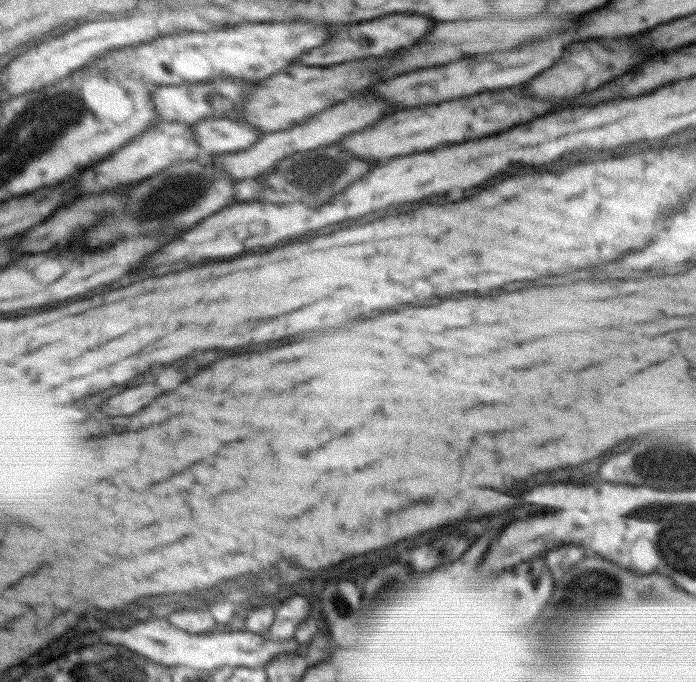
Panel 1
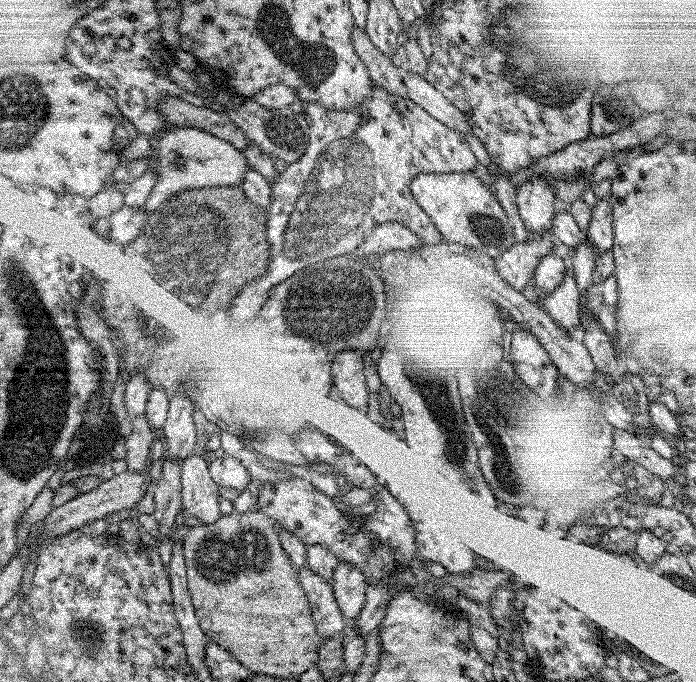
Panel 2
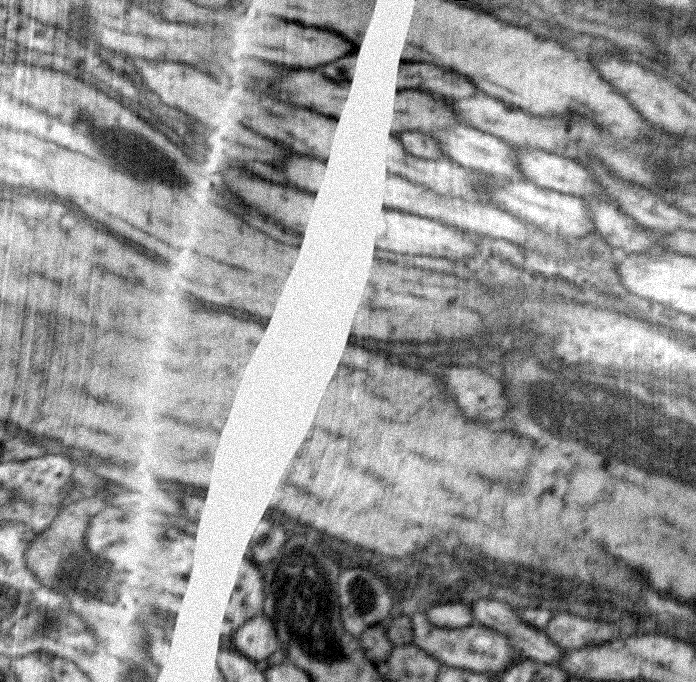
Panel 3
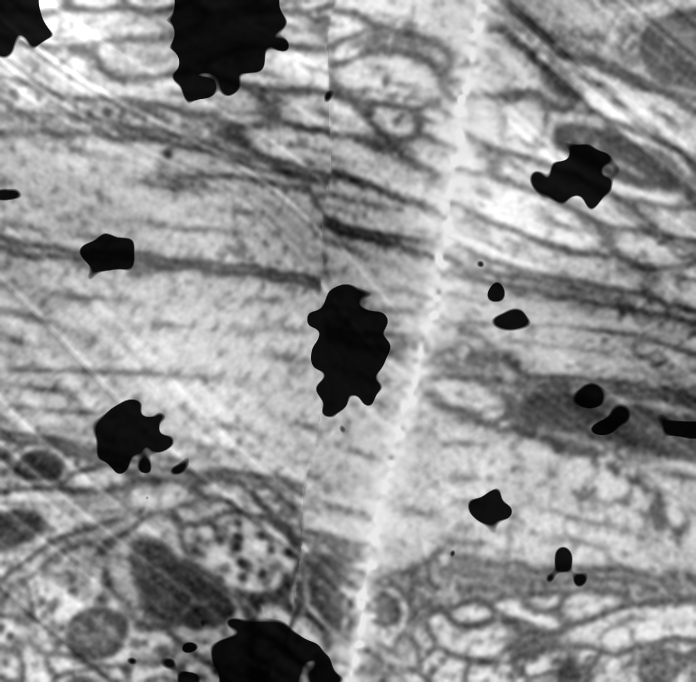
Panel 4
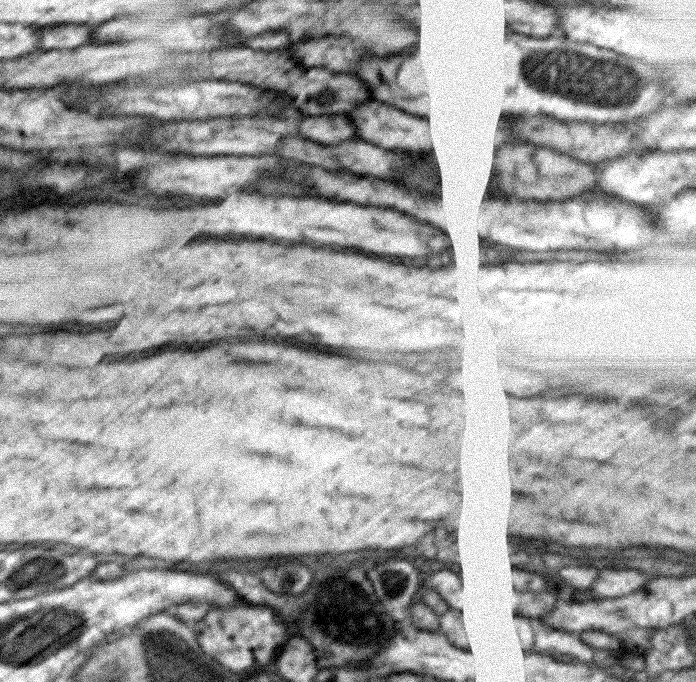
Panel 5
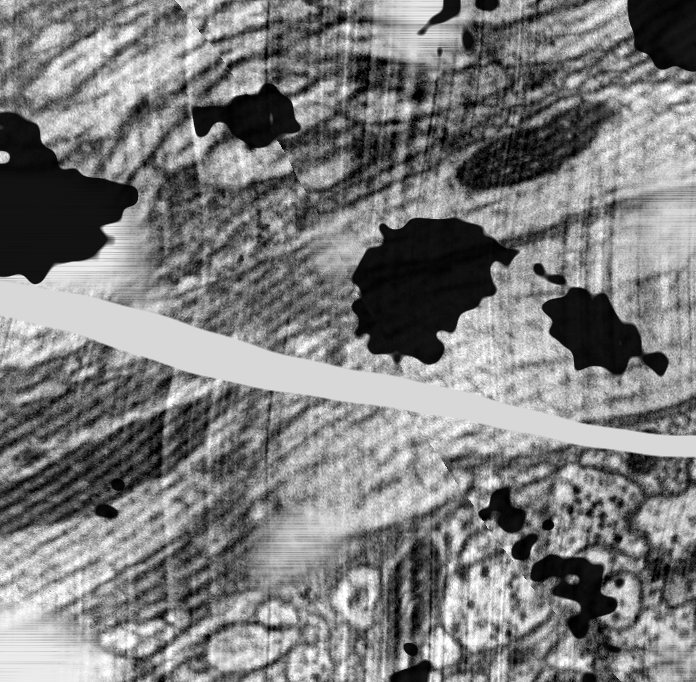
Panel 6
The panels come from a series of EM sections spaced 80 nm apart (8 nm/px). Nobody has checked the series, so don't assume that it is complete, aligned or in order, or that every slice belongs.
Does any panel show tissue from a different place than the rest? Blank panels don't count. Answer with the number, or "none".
2

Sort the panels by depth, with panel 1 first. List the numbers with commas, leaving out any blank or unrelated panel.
1, 5, 4, 3, 6

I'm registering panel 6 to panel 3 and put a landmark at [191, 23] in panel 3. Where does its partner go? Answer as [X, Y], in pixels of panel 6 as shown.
[473, 18]

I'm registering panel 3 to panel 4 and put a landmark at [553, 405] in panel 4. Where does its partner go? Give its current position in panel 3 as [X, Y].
[574, 405]

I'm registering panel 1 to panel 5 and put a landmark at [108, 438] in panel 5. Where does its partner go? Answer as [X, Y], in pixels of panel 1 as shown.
[547, 352]

